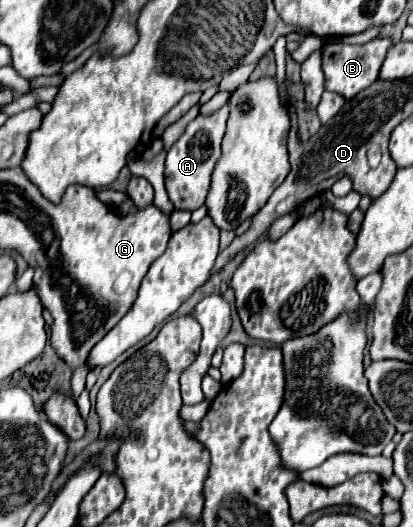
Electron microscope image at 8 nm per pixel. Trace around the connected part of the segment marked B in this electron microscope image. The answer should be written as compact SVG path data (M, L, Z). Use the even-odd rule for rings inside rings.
M389 37L374 38L362 46L350 46L350 44L342 44L342 42L340 44L326 44L324 58L322 58L322 70L326 76L324 88L328 92L336 92L336 94L344 96L346 100L354 98L358 92L362 92L364 88L368 88L372 82L378 80L380 66L382 66L390 46L392 46L392 40Z

